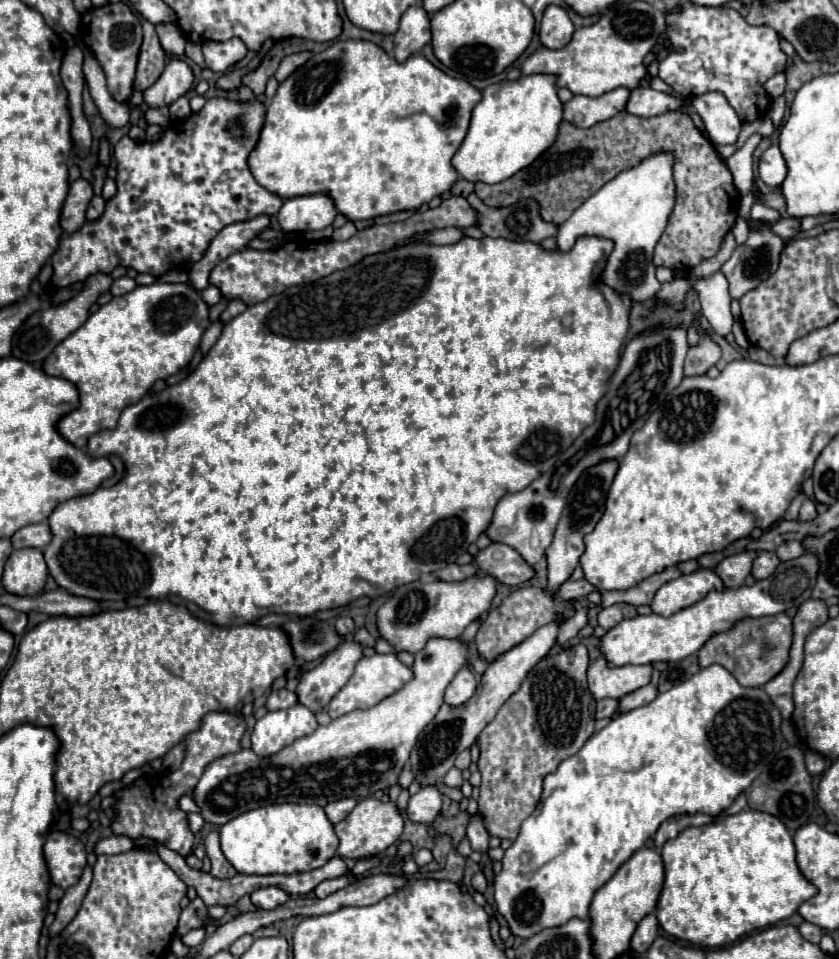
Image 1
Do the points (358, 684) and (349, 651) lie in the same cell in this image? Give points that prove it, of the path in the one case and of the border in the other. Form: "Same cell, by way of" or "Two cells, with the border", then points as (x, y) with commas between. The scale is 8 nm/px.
Two cells, with the border (326, 710), (330, 700), (348, 683), (348, 680), (354, 673), (356, 664), (364, 656)

